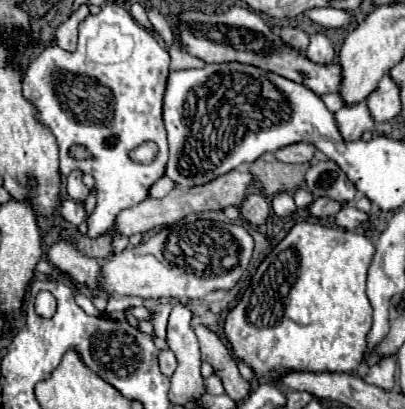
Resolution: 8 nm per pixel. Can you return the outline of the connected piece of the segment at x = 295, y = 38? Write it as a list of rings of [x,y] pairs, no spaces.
[[[282,27],[280,37],[284,39],[284,43],[288,43],[288,47],[296,47],[296,51],[306,51],[306,47],[308,47],[308,35],[300,29]]]

